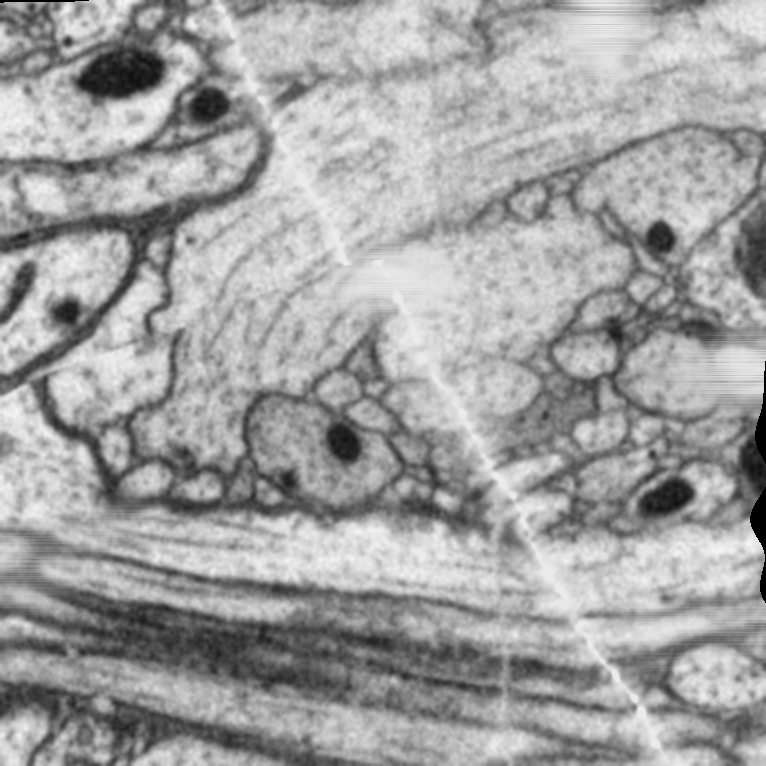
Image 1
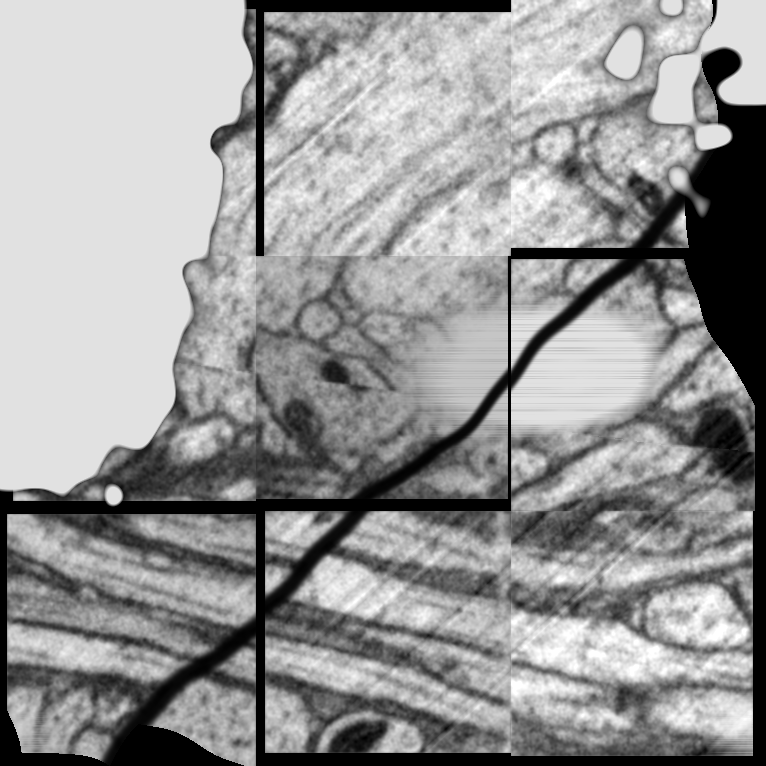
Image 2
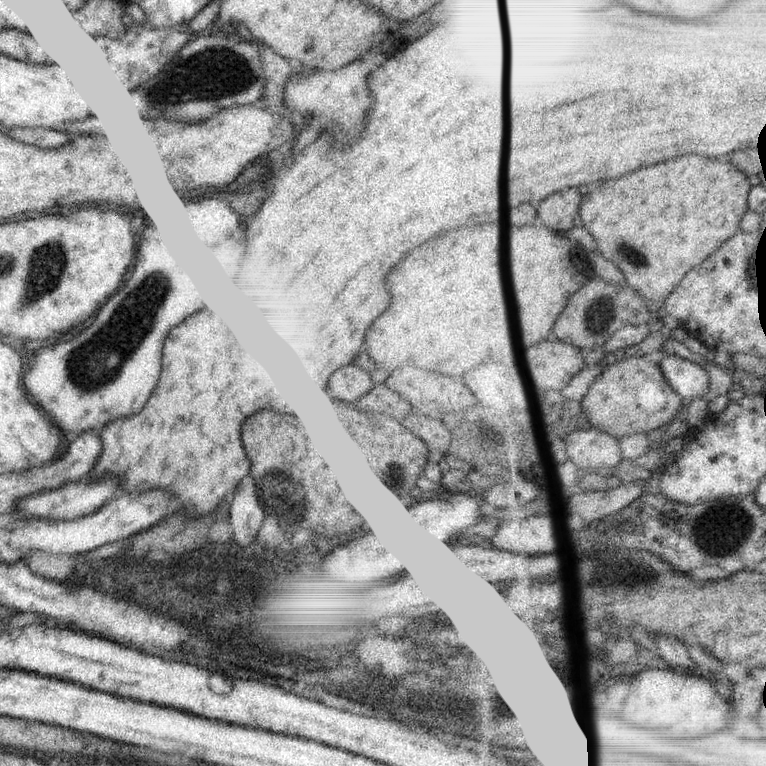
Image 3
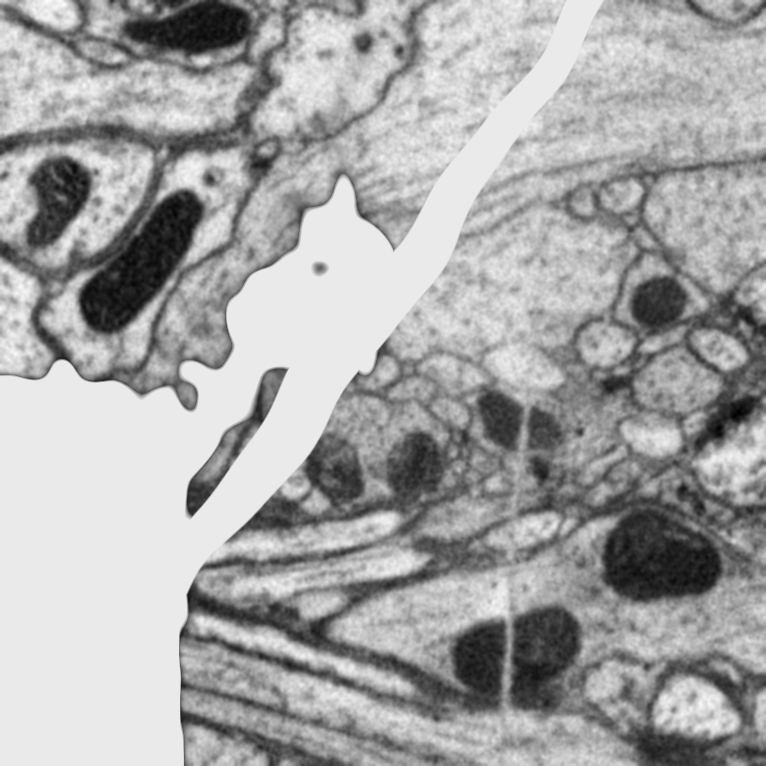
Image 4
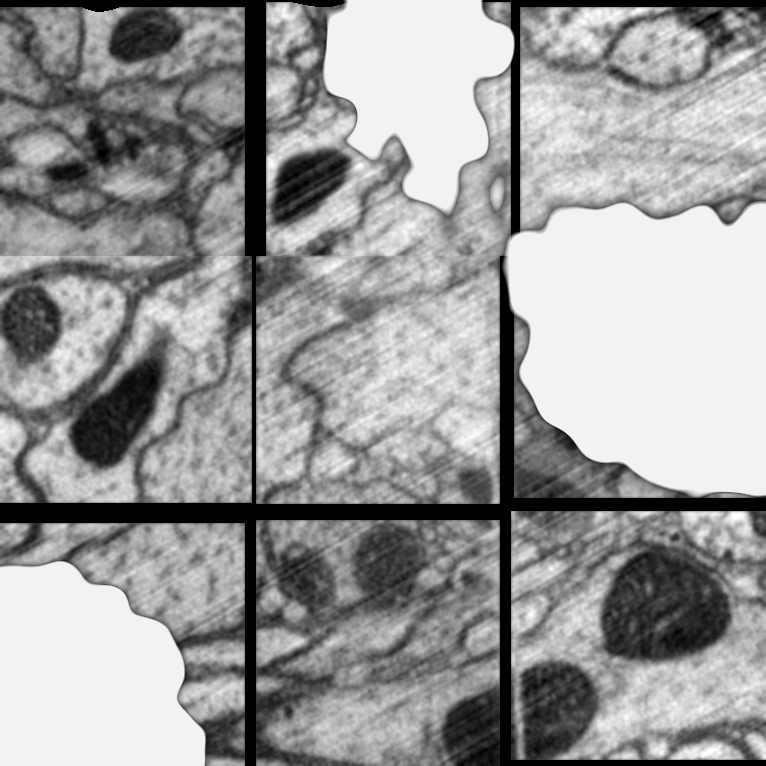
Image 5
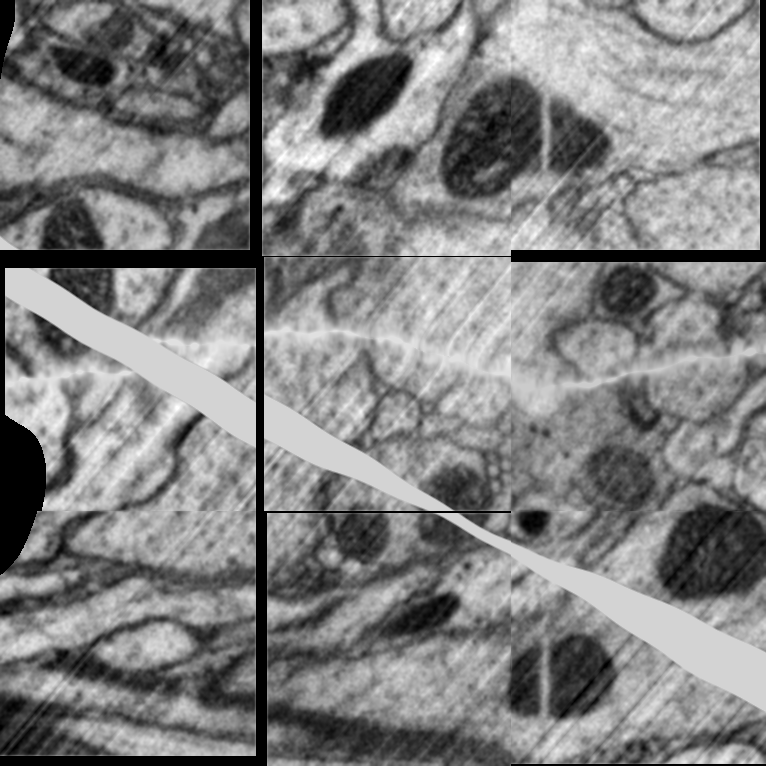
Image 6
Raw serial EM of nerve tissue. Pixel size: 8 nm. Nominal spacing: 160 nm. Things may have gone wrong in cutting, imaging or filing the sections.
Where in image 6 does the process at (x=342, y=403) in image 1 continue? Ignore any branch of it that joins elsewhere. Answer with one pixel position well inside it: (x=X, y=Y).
(x=396, y=413)

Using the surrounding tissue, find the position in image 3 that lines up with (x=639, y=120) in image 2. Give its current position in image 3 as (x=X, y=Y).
(x=643, y=183)

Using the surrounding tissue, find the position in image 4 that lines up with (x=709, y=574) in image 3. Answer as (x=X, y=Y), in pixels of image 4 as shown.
(x=743, y=562)

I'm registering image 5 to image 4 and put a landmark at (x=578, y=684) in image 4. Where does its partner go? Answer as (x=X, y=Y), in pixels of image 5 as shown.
(x=592, y=741)

